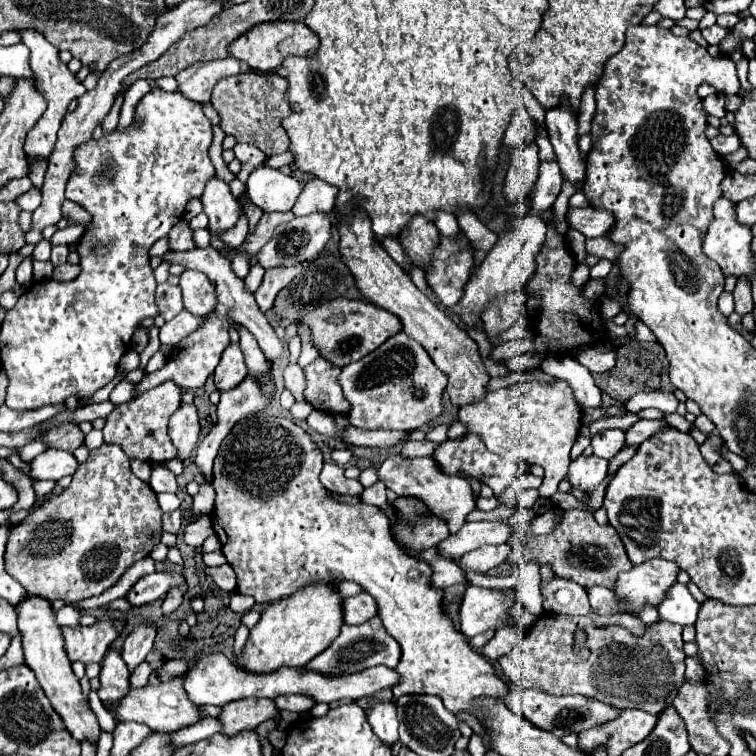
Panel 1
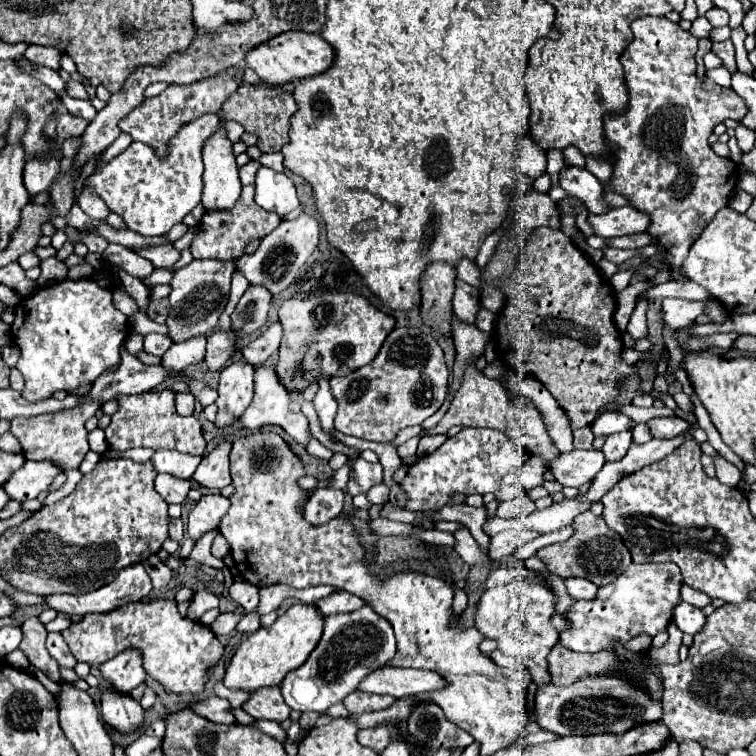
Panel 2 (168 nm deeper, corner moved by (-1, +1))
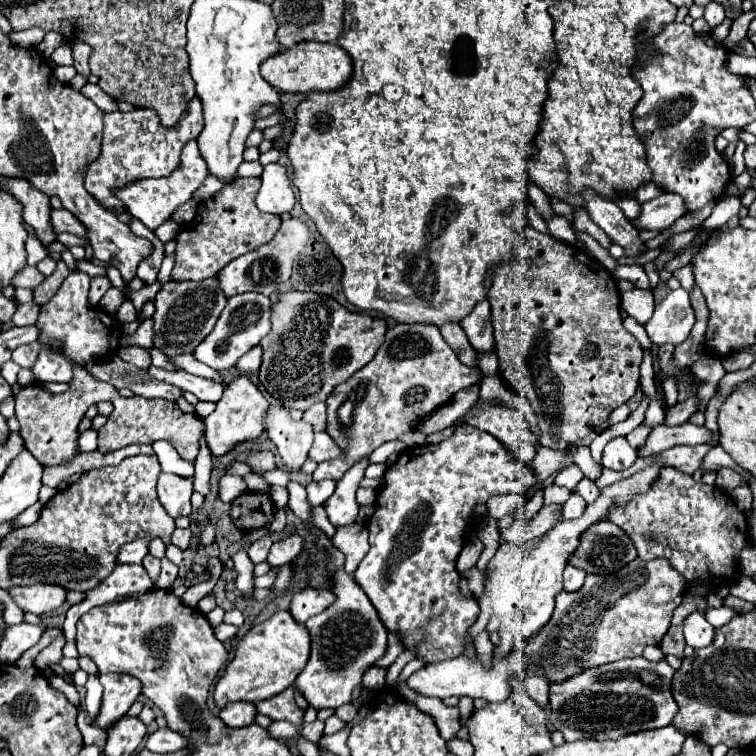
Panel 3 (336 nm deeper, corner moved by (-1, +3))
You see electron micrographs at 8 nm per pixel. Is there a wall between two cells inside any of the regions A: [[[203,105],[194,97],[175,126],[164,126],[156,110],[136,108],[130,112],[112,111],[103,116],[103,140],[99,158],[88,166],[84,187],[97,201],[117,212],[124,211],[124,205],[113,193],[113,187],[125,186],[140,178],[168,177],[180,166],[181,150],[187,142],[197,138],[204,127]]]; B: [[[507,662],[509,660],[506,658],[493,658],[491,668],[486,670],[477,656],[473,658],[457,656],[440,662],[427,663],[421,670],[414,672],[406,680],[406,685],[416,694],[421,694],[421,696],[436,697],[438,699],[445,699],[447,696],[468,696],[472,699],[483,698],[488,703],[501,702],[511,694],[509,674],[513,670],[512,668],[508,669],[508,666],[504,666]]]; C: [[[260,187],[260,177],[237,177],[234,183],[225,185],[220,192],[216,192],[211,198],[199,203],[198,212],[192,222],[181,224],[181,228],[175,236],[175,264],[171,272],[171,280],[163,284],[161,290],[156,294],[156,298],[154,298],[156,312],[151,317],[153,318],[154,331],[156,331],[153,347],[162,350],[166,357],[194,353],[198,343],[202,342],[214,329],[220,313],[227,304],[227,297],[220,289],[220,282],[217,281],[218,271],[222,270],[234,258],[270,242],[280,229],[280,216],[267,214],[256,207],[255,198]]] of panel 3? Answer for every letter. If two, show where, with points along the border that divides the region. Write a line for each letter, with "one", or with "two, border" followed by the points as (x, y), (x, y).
A: one
B: one
C: two, border (216, 276), (212, 275), (198, 280), (171, 279)

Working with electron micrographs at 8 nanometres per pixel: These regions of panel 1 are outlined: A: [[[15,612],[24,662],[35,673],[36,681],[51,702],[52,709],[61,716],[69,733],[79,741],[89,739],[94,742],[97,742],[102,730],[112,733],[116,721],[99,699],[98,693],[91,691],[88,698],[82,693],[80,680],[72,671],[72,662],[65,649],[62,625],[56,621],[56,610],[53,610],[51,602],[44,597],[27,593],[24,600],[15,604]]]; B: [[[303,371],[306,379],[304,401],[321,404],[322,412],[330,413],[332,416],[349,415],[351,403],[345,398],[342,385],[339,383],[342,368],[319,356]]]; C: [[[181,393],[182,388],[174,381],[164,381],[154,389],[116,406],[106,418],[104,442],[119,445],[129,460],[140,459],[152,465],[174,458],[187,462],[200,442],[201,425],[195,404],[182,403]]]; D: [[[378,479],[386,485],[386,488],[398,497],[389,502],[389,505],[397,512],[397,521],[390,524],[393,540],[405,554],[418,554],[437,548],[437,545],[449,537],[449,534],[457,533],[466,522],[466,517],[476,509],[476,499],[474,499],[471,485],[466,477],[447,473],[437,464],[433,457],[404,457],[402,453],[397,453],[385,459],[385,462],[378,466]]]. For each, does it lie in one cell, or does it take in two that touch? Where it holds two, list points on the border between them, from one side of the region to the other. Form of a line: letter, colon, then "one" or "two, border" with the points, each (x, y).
A: two, border (87, 698), (96, 721), (102, 729)
B: one
C: two, border (182, 403), (172, 413), (167, 422), (167, 434), (174, 446), (176, 457)
D: two, border (398, 496), (409, 495), (422, 500), (447, 522), (450, 533)

